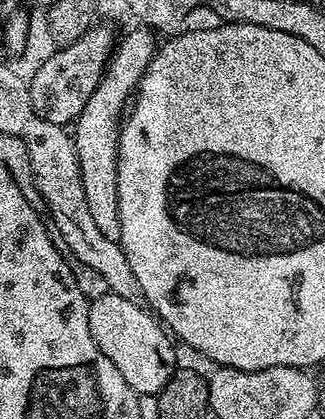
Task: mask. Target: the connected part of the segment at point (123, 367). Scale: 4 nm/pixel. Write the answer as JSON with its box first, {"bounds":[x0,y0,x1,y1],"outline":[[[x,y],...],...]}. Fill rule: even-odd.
{"bounds":[89,293,177,396],"outline":[[[108,293],[90,300],[89,333],[138,396],[158,395],[177,370],[172,336],[146,306],[125,297]]]}

